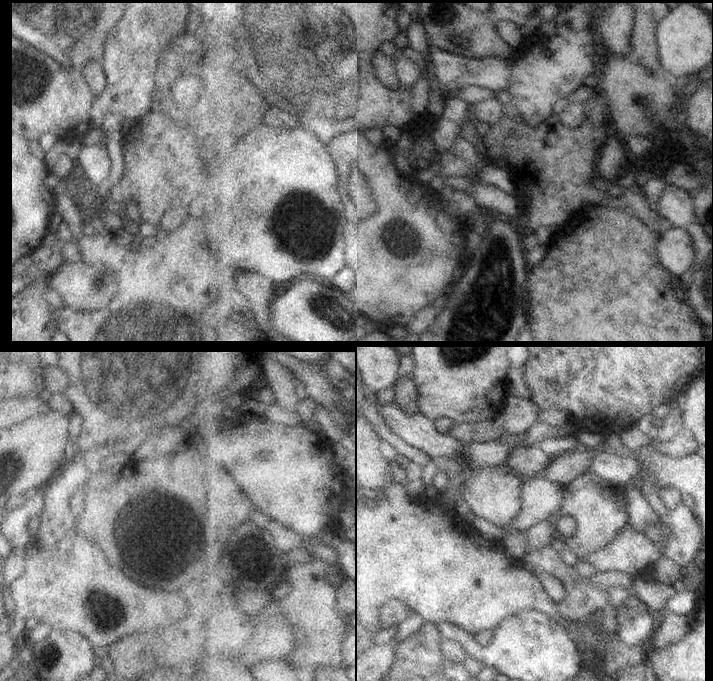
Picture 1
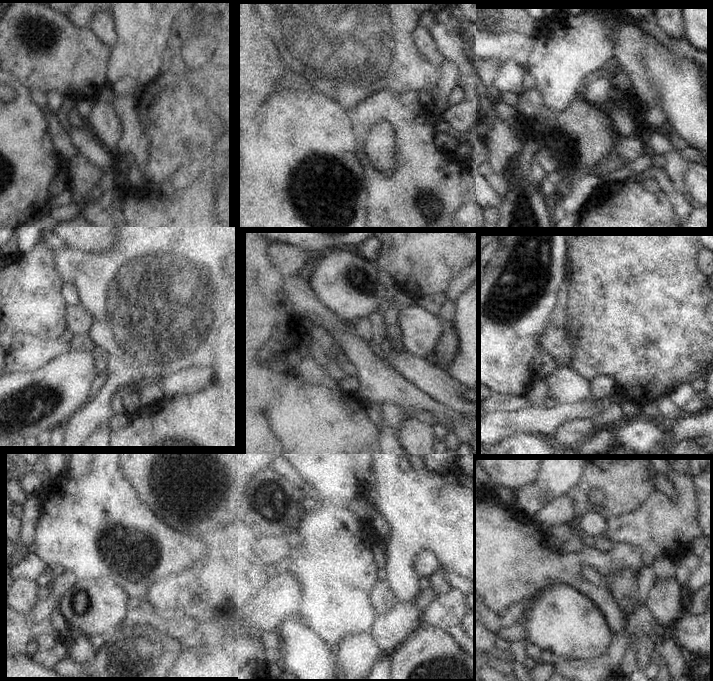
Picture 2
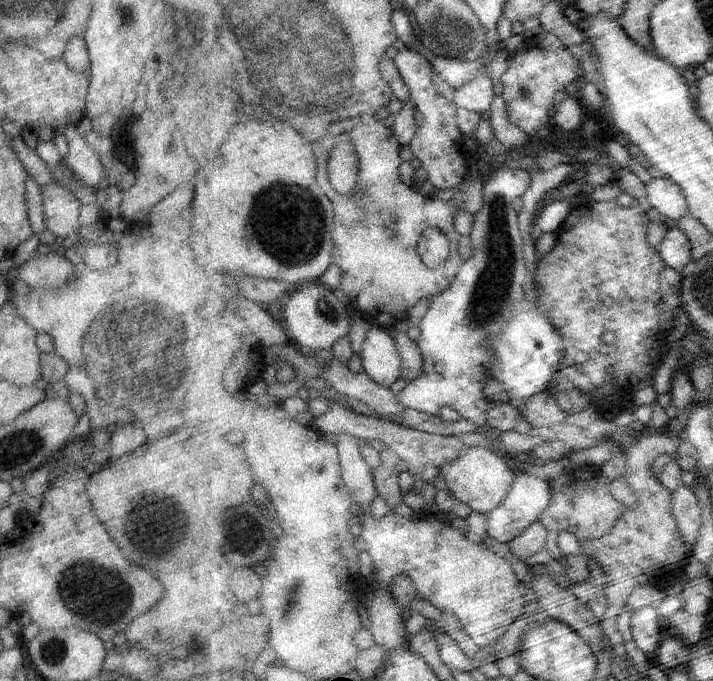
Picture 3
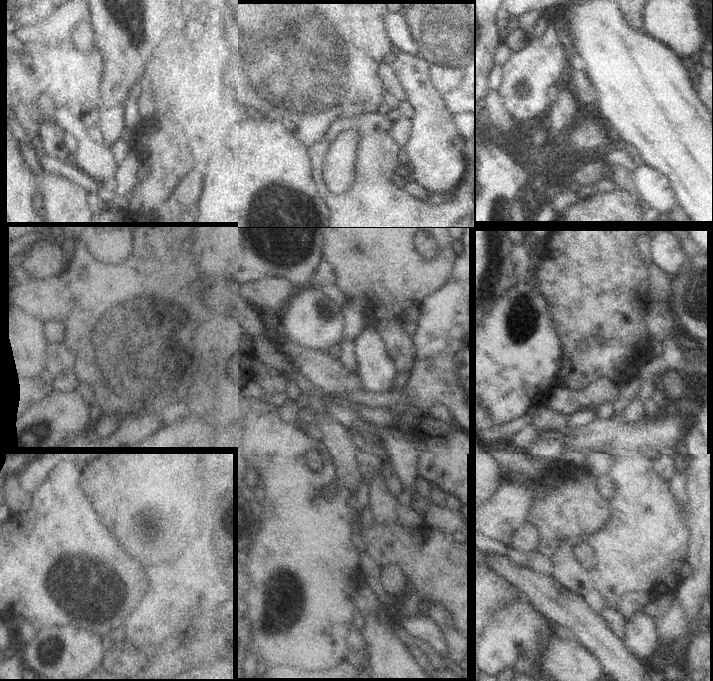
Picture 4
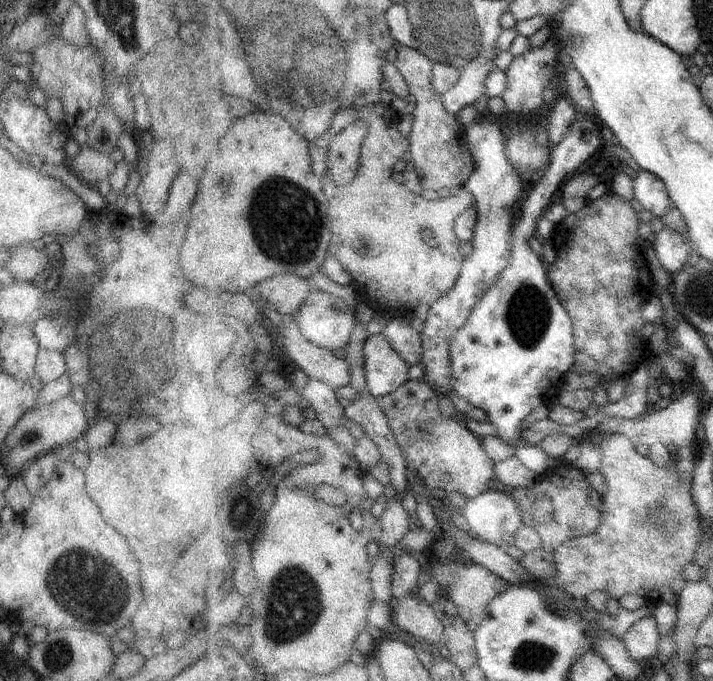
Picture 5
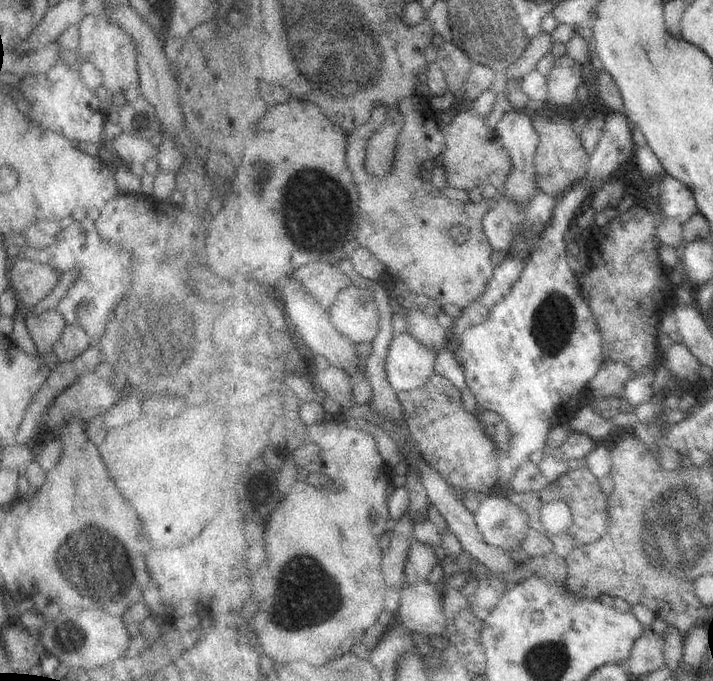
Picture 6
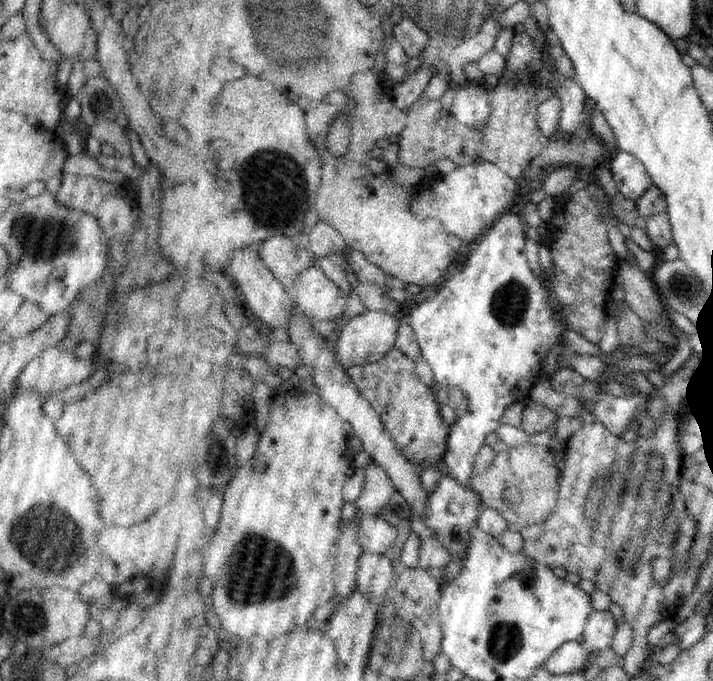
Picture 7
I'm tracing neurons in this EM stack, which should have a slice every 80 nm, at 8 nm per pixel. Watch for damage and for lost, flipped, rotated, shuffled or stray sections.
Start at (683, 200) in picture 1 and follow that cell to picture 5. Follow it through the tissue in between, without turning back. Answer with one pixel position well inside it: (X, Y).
(651, 191)

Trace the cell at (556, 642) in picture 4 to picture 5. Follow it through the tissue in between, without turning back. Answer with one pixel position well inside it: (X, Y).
(592, 672)

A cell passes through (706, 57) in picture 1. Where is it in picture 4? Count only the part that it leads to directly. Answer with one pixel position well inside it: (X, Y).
(670, 16)

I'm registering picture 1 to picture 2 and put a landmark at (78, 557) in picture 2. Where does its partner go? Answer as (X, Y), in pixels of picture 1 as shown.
(46, 613)

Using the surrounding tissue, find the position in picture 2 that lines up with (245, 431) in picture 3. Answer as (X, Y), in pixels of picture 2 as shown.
(280, 400)

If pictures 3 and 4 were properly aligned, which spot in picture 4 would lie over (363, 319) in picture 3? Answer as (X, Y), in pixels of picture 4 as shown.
(356, 319)

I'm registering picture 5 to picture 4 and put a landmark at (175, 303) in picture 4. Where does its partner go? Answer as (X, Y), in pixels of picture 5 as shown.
(167, 310)

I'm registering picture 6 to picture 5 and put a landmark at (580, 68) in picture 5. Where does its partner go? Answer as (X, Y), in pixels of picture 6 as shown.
(619, 76)

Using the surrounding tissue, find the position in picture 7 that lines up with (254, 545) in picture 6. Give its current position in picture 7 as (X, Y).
(210, 523)

